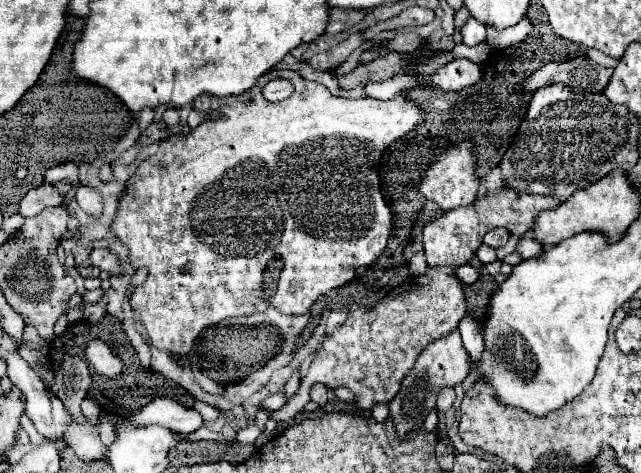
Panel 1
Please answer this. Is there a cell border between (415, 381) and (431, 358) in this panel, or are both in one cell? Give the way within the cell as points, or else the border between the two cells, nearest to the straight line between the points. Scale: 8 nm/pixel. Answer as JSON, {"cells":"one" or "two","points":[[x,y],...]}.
{"cells":"one","points":[[420,368]]}

